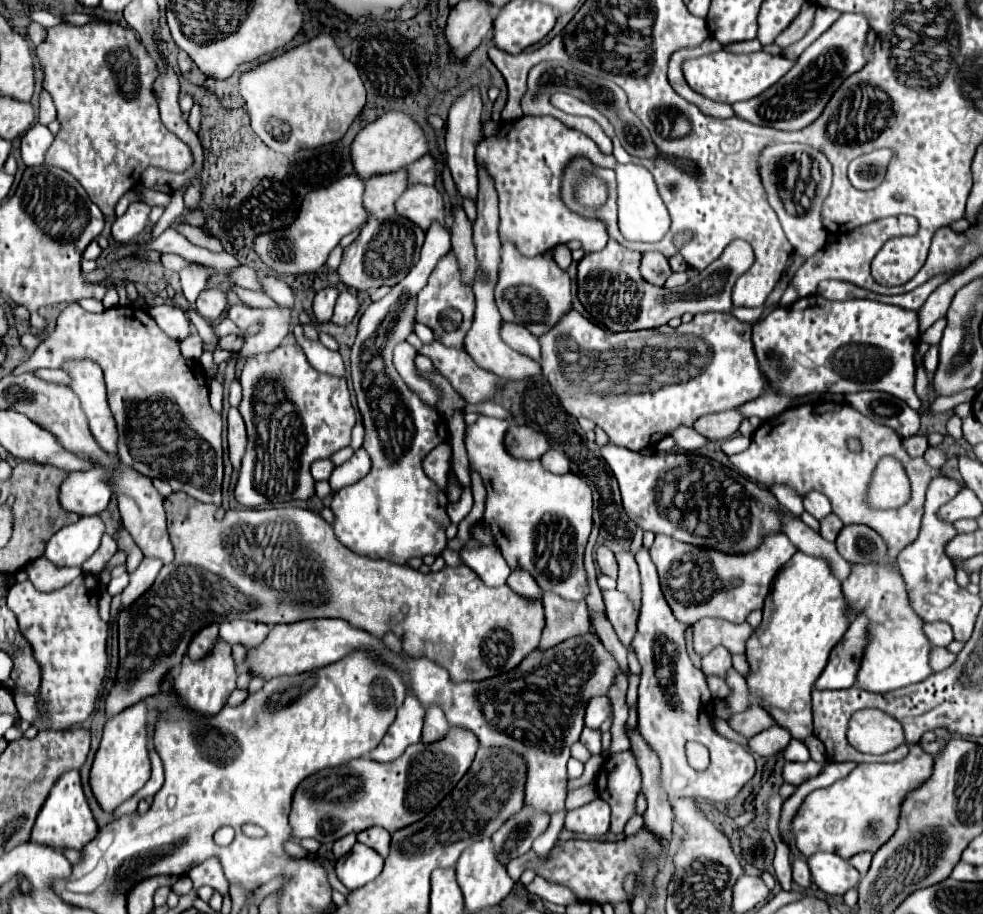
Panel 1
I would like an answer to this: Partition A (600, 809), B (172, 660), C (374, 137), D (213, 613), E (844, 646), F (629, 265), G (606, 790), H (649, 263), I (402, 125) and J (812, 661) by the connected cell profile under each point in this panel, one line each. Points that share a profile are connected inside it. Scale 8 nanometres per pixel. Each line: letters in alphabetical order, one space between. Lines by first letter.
A
B D
C I
E
F
G
H
J

